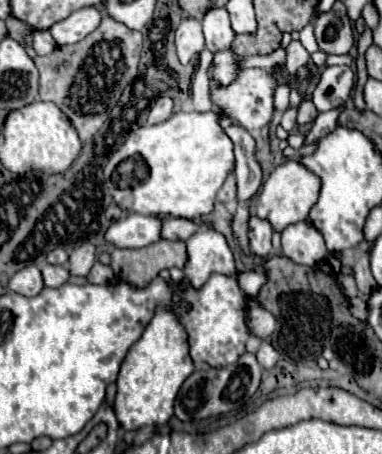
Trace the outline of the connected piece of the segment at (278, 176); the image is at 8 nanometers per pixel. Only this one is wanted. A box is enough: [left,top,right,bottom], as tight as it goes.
[256,161,320,231]

